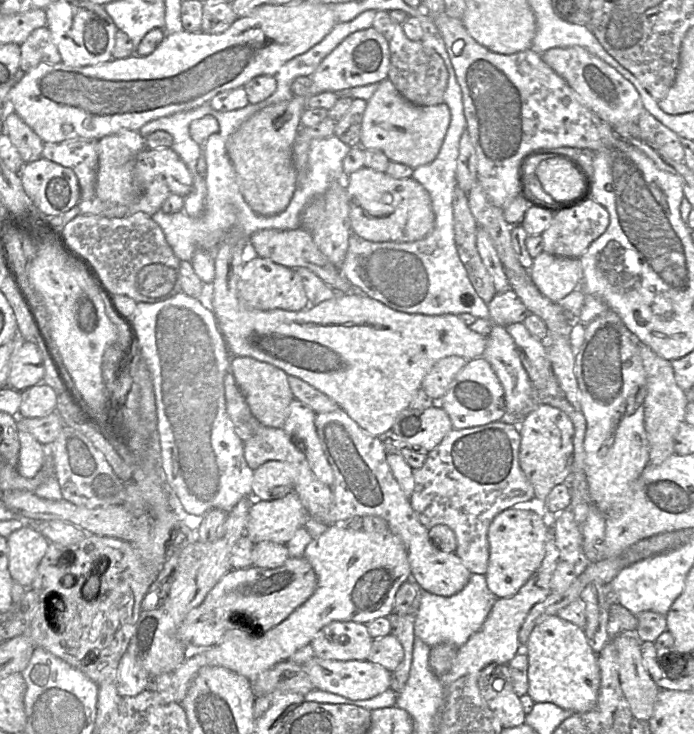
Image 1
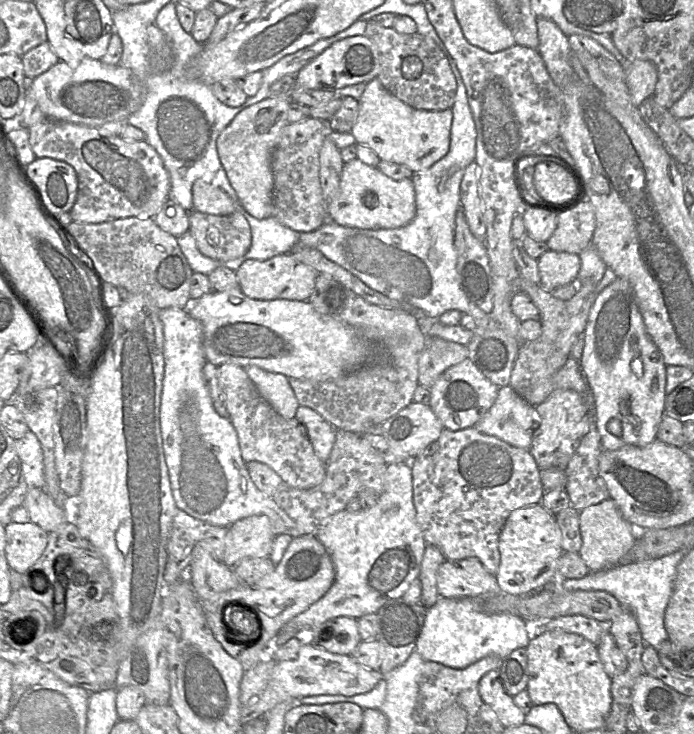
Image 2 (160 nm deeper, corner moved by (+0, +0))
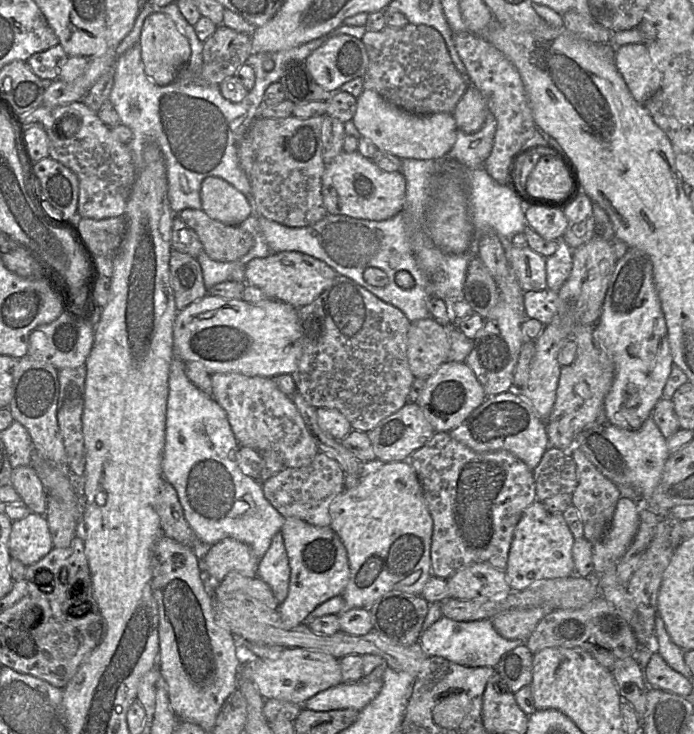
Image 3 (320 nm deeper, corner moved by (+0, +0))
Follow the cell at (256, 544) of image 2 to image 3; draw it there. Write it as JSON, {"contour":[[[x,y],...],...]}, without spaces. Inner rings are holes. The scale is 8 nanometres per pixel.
{"contour":[[[232,538],[222,539],[210,546],[199,558],[203,574],[210,584],[220,583],[232,571],[245,577],[257,576],[259,560],[248,545]]]}

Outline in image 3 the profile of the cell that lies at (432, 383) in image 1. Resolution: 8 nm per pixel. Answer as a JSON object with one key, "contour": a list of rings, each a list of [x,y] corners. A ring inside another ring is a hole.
{"contour":[[[433,318],[411,322],[406,353],[415,378],[428,378],[449,358],[448,327]]]}

